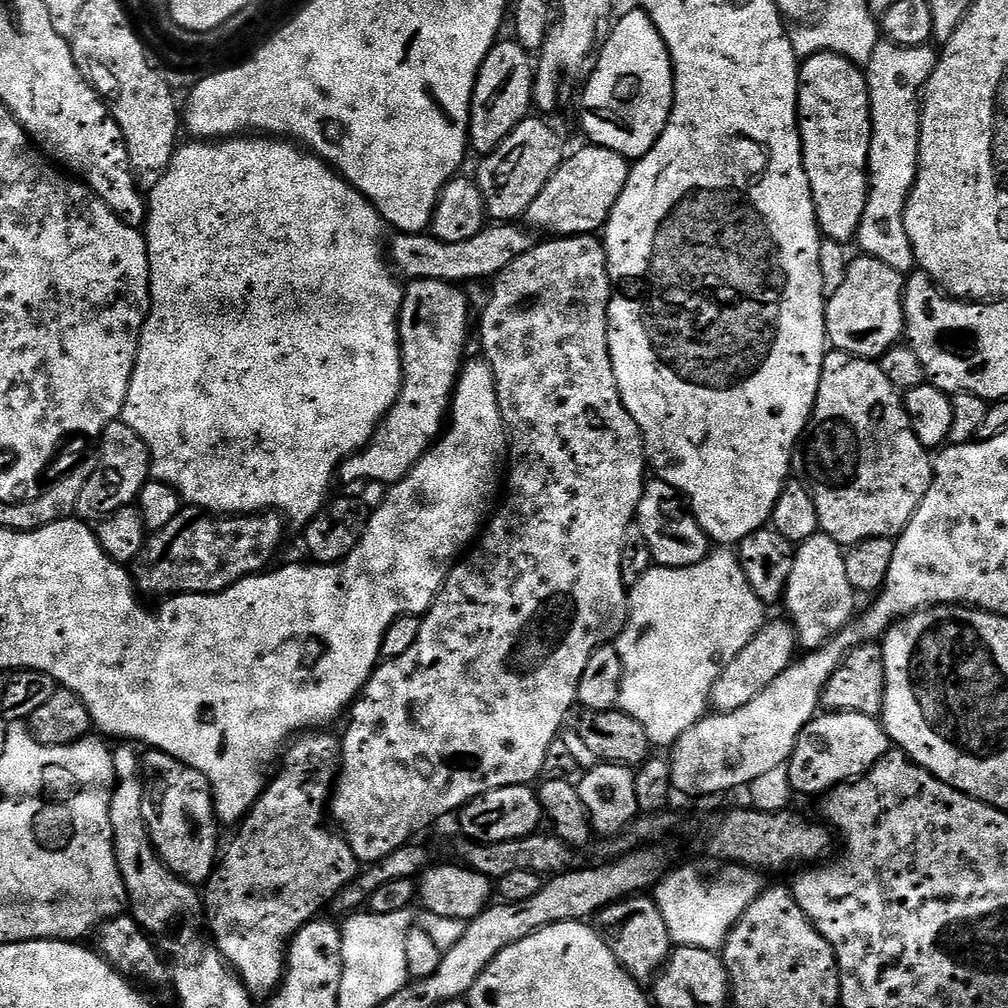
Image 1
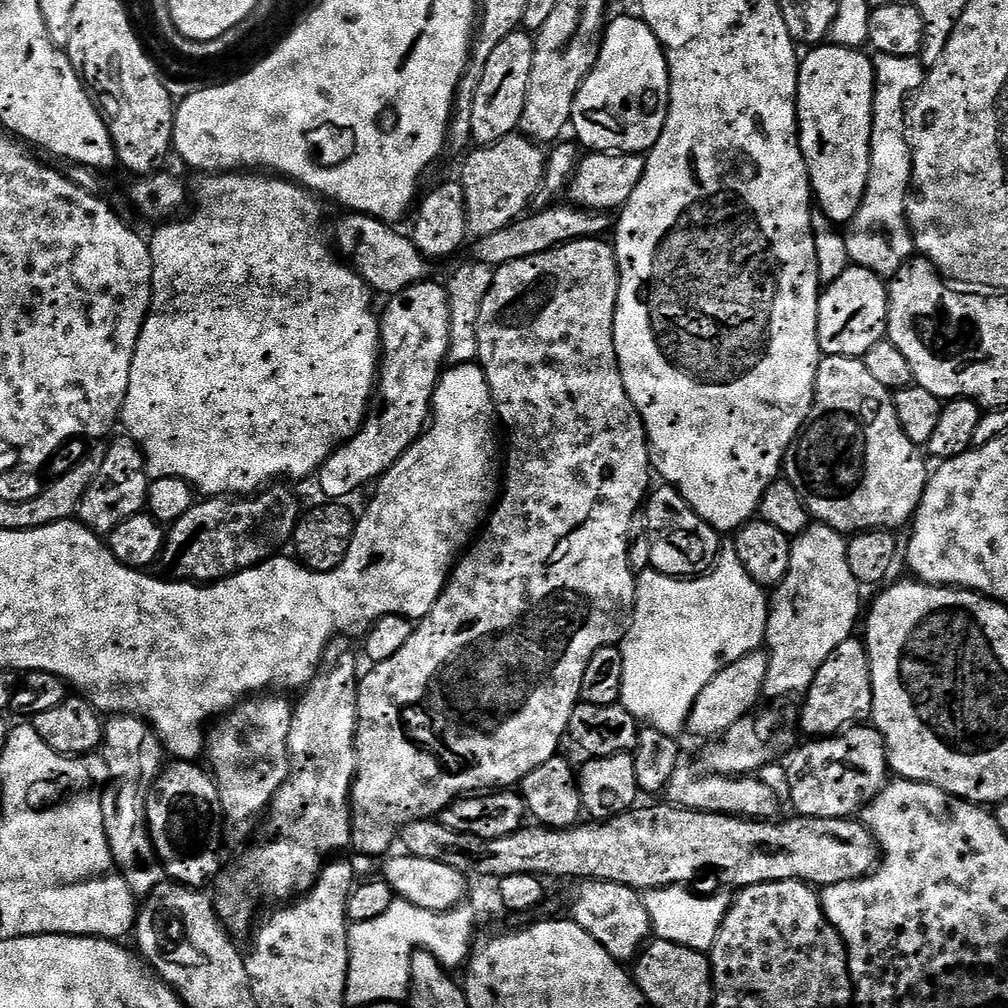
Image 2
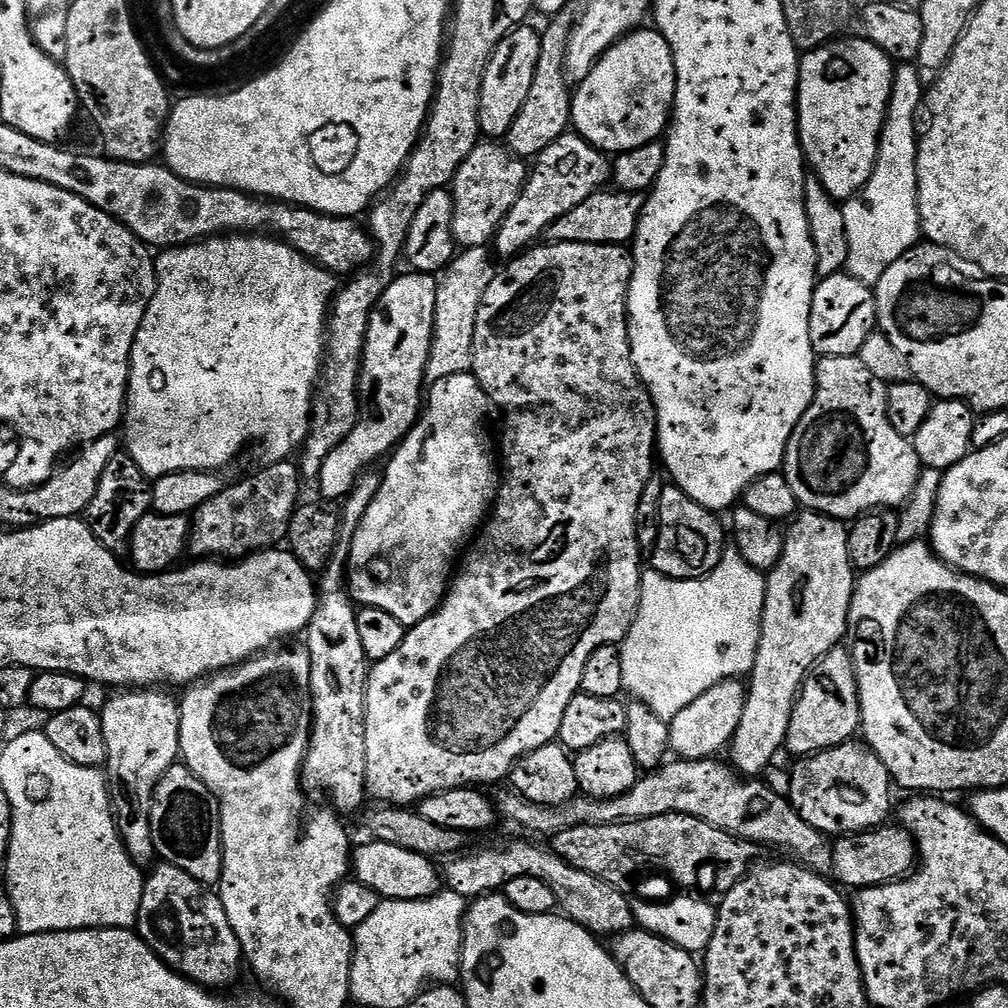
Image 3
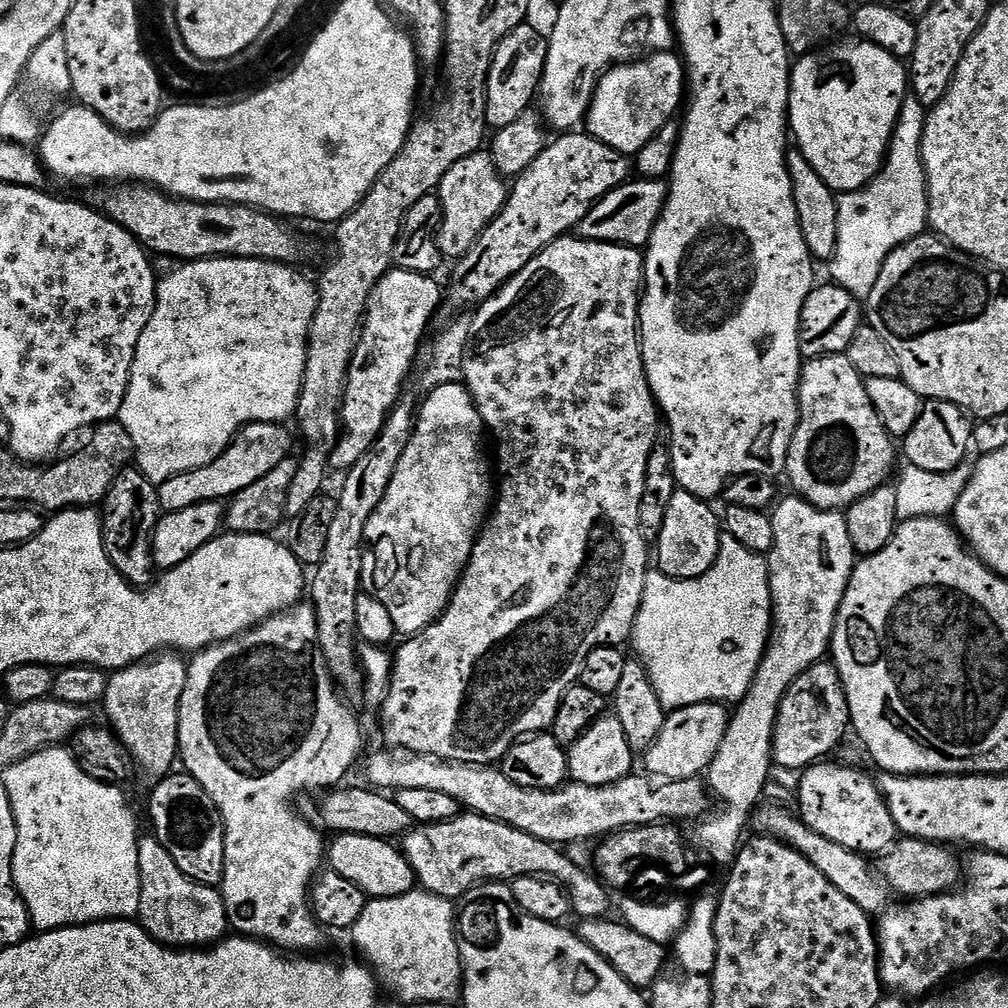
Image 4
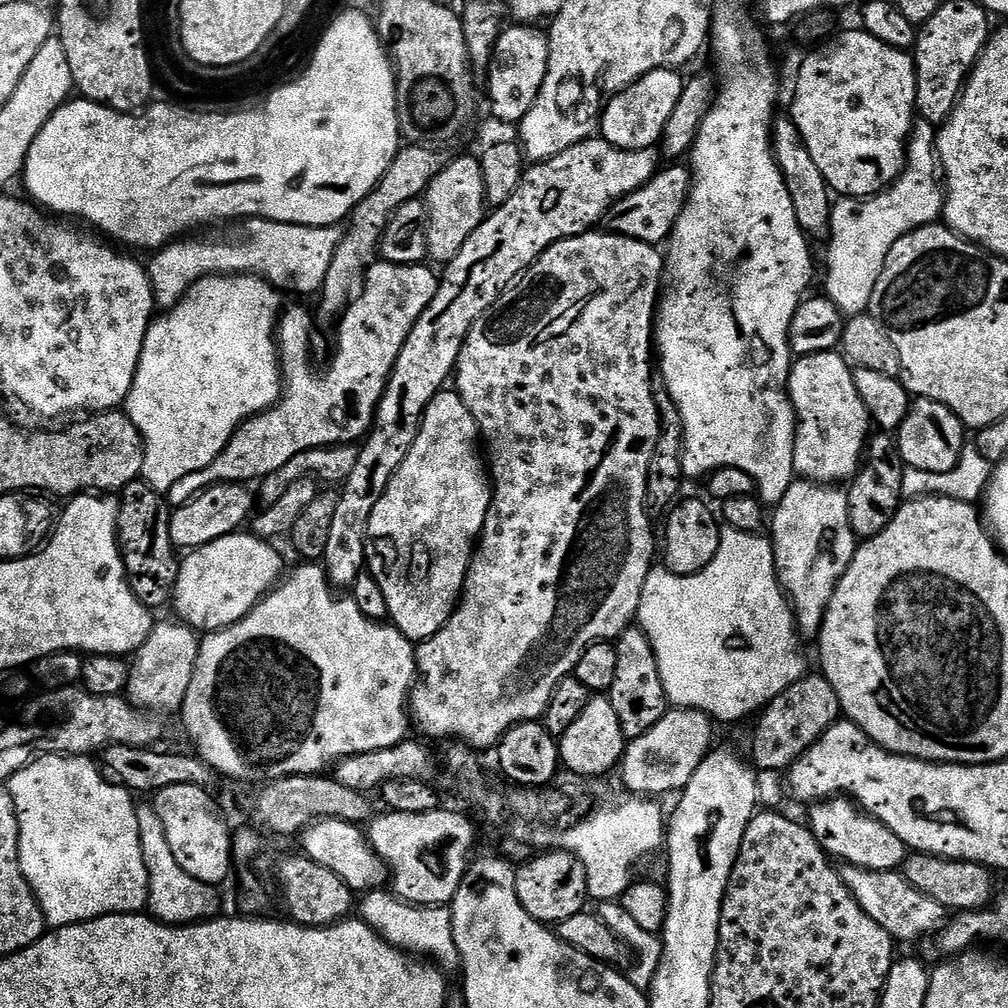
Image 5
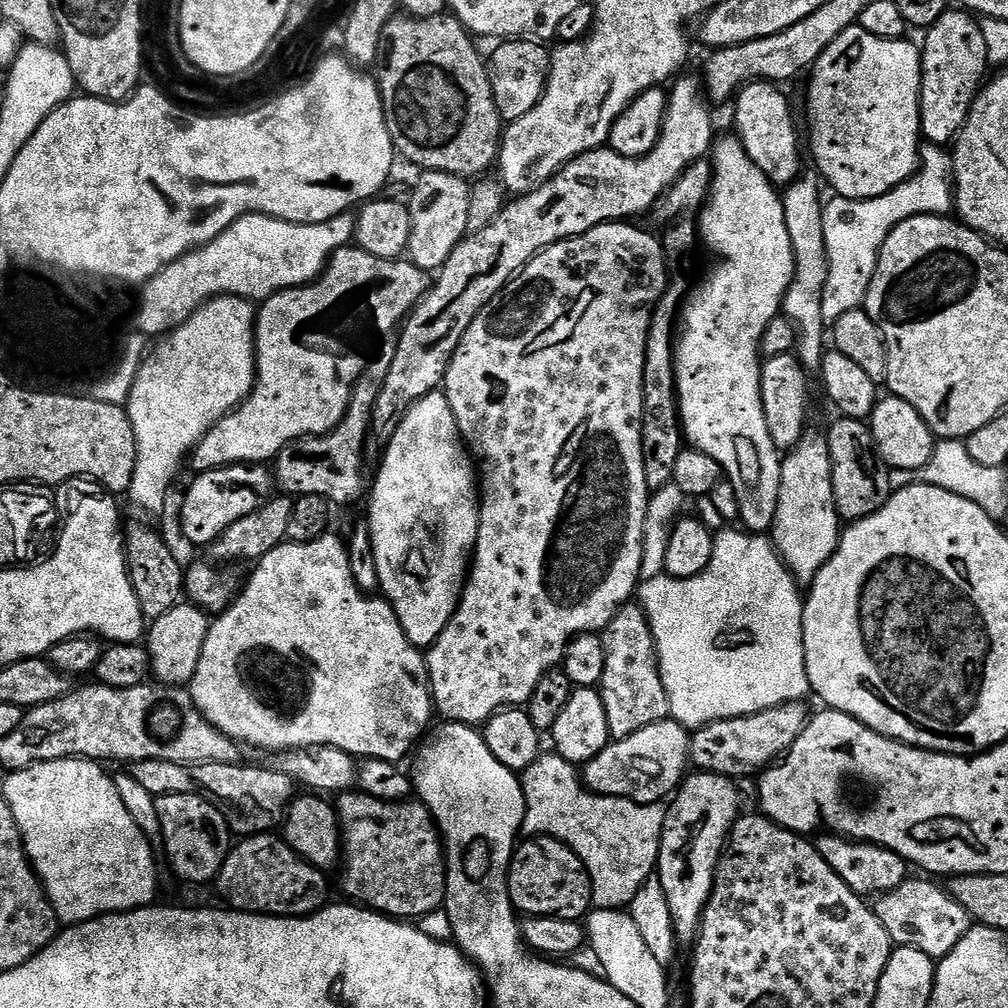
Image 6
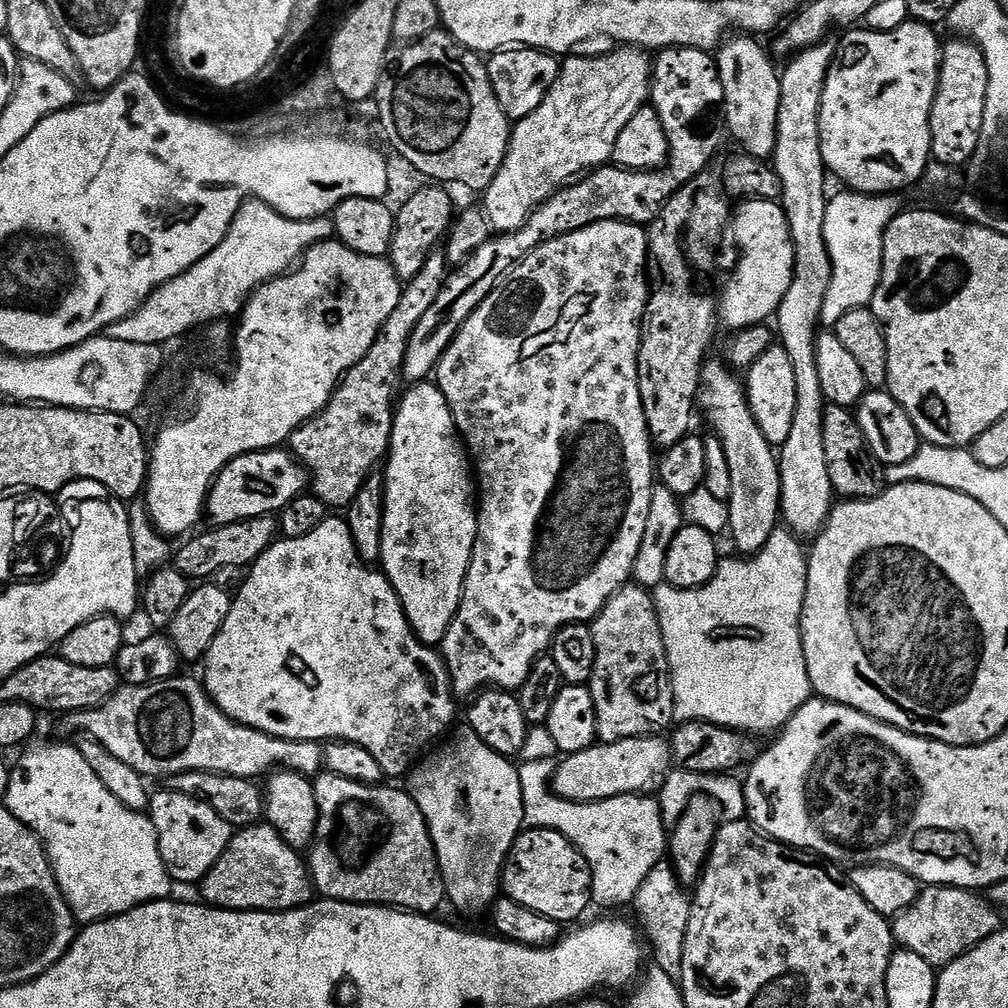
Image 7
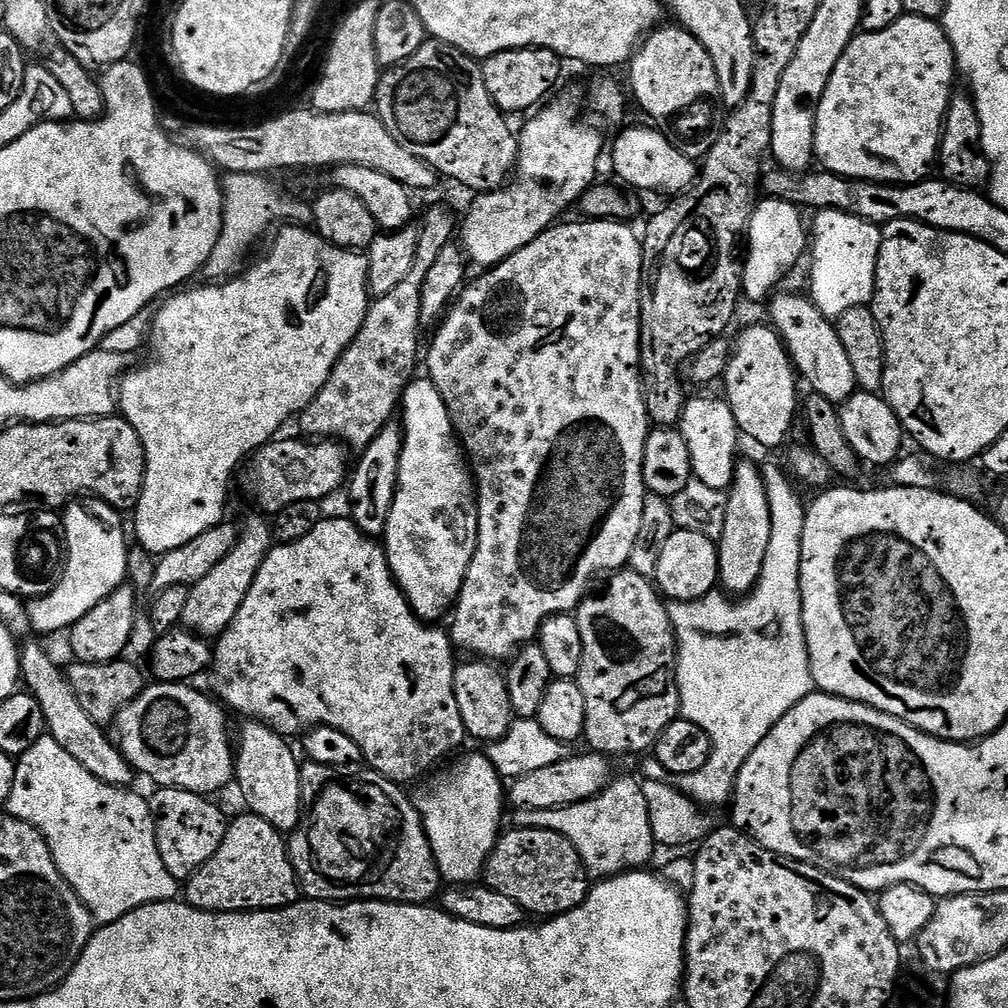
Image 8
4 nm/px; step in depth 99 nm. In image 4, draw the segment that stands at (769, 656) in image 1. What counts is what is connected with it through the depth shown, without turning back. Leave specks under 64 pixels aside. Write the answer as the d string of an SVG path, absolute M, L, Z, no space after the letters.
M723 703L695 704L678 708L667 713L662 734L643 753L642 760L649 773L667 780L694 780L707 773L710 762L714 762L714 754L718 754L718 746L722 746L722 738L728 729L730 712Z

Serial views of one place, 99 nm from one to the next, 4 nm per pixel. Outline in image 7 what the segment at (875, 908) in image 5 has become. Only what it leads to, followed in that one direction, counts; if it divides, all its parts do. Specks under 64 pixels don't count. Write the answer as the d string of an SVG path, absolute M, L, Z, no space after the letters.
M938 884L925 887L920 897L901 916L891 921L892 938L903 951L926 958L926 962L939 970L990 938L990 934L1000 931L1000 919L1002 916L996 905L979 891Z

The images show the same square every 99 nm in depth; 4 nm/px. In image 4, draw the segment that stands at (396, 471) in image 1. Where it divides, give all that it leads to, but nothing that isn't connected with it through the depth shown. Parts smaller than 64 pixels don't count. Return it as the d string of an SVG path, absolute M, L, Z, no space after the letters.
M393 267L392 271L380 279L378 286L374 286L370 294L368 312L364 316L364 326L360 330L360 340L356 344L354 358L348 371L348 381L344 387L344 400L340 409L342 431L337 435L336 445L332 448L330 464L335 471L337 468L337 473L347 472L354 466L354 462L358 462L358 458L362 458L362 454L366 454L366 450L374 442L374 438L378 438L386 418L405 391L404 383L407 382L408 375L412 372L412 363L420 352L424 331L432 320L432 311L442 304L442 288L432 279L431 275L422 272Z

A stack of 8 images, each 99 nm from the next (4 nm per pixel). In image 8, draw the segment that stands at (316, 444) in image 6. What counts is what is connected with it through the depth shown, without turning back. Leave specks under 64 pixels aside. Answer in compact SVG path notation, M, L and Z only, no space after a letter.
M436 204L424 216L424 225L418 228L418 250L414 258L414 266L410 274L390 294L379 297L369 307L366 314L366 322L362 322L362 330L354 338L352 345L343 352L330 374L326 378L326 386L318 390L314 402L306 406L298 417L298 423L305 437L308 438L331 438L343 442L349 449L362 450L378 438L378 434L397 415L404 399L404 392L412 383L416 372L416 359L421 359L422 344L420 348L420 311L422 310L422 282L426 282L426 274L430 274L430 266L434 266L434 258L447 244L453 243L455 234L458 232L458 216L455 216L444 204Z

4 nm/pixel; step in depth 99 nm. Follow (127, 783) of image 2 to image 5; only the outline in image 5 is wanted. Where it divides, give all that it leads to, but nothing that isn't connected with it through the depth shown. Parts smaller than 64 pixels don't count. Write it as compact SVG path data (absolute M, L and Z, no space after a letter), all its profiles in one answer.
M169 618L153 623L146 642L134 653L128 669L126 698L143 712L165 714L179 713L184 707L186 690L190 678L194 678L194 666L198 662L201 637L195 628L189 628L175 619Z

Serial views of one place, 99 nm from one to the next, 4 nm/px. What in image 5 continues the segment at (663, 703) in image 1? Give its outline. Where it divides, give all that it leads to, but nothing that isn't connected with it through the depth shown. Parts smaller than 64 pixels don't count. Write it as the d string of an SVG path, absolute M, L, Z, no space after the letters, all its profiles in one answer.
M724 526L720 529L718 554L714 554L712 561L700 572L695 572L689 576L679 576L669 572L663 566L653 567L642 586L638 627L648 635L648 641L654 650L654 658L658 662L658 674L662 678L662 686L664 687L664 693L668 695L669 705L677 708L693 708L711 716L713 721L716 722L720 722L720 720L740 720L743 716L750 715L751 712L753 714L759 713L774 697L785 692L790 685L801 680L806 674L804 656L800 653L802 640L798 635L796 618L792 614L792 606L788 602L788 597L784 595L784 589L780 586L780 579L776 576L772 541L764 534L743 532Z

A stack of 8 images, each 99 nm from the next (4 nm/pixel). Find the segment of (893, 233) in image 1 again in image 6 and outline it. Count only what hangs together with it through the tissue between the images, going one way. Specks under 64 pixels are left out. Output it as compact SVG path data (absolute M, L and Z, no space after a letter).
M921 143L919 169L906 182L894 186L886 194L869 200L847 200L844 196L829 199L824 206L824 233L826 234L826 250L830 262L830 278L826 284L822 298L822 318L825 325L831 326L842 318L842 314L850 314L850 310L861 307L864 299L868 297L868 287L876 273L878 258L890 230L906 218L915 216L946 216L954 208L954 173L952 171L951 155L941 145Z

